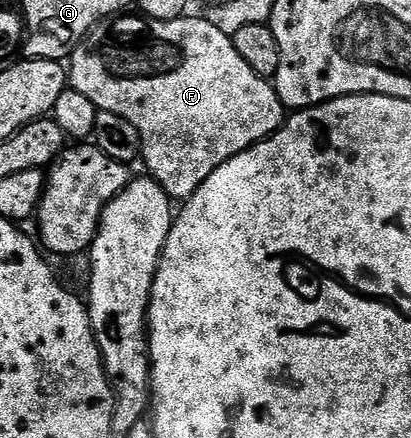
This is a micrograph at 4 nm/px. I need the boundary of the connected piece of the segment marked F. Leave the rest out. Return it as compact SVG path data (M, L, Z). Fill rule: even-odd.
M122 18L95 27L70 52L69 86L92 101L99 112L107 111L132 125L138 135L140 163L146 166L145 174L154 179L171 200L188 200L224 161L248 150L253 143L270 138L282 126L282 102L273 86L261 79L242 60L240 53L236 53L233 38L216 29L209 18Z

